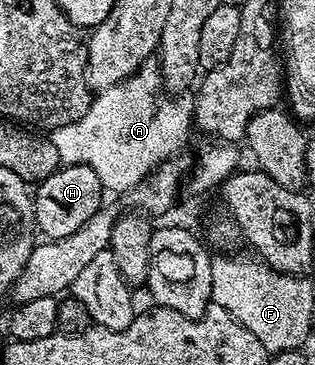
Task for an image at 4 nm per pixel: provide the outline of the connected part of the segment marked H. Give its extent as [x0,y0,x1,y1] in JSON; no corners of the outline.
[32,165,104,241]

